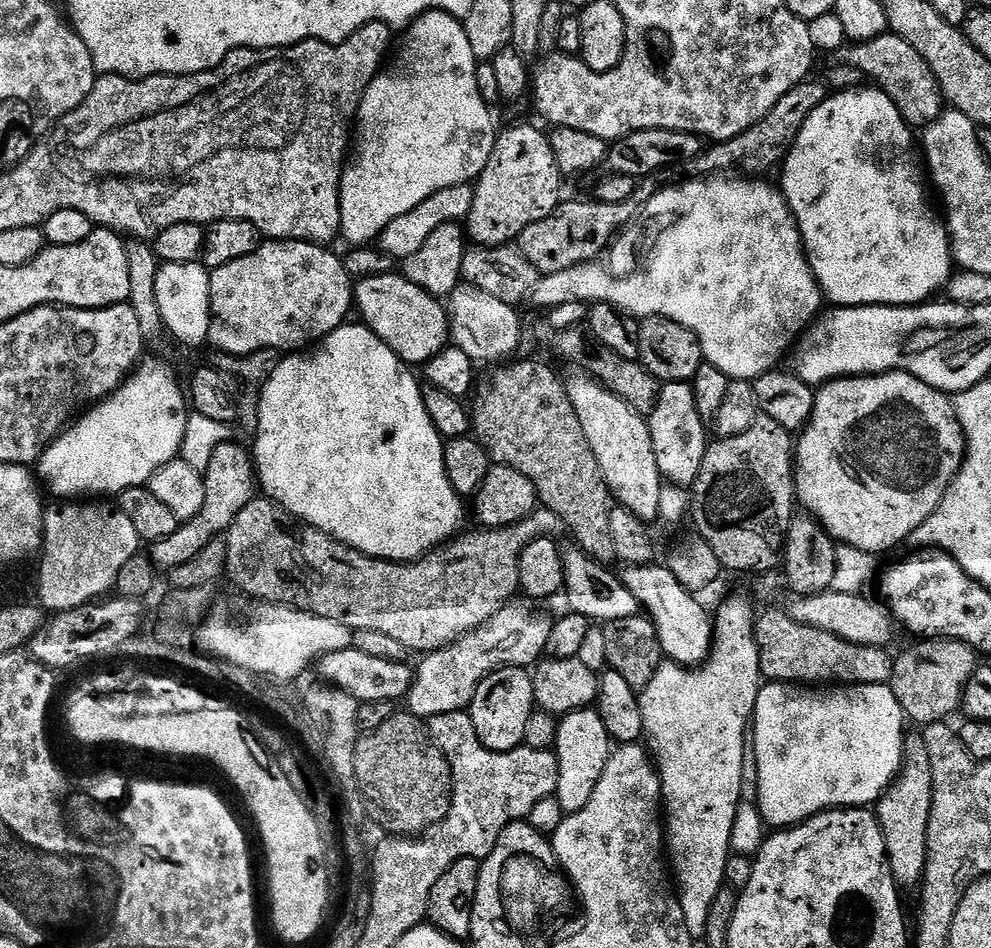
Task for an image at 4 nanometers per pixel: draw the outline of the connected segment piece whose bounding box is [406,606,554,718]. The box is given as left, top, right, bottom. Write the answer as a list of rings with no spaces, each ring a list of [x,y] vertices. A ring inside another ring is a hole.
[[[517,606],[503,608],[498,616],[490,618],[481,628],[468,632],[462,639],[449,644],[438,652],[429,652],[423,657],[420,665],[415,665],[412,688],[406,697],[407,711],[414,716],[431,718],[450,711],[465,711],[472,705],[476,685],[484,676],[497,672],[502,666],[532,666],[545,655],[547,640],[552,632],[553,617],[531,616]]]

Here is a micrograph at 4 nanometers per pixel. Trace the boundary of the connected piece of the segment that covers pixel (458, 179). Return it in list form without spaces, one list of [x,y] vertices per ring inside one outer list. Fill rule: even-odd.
[[[433,10],[431,12],[423,12],[417,20],[407,25],[405,32],[408,33],[405,34],[404,41],[401,44],[399,41],[398,47],[391,57],[390,65],[392,64],[392,68],[385,67],[372,79],[370,86],[364,91],[360,109],[356,112],[354,147],[351,149],[350,159],[345,163],[344,173],[340,179],[340,227],[343,239],[348,239],[349,245],[352,246],[371,245],[379,237],[380,233],[384,231],[384,228],[390,226],[390,222],[394,222],[394,218],[402,218],[402,214],[410,214],[410,210],[414,210],[414,206],[426,202],[426,198],[438,194],[438,190],[446,190],[450,186],[472,184],[477,181],[485,170],[486,164],[490,160],[491,152],[495,148],[498,127],[496,128],[495,122],[492,121],[493,109],[483,100],[483,96],[479,92],[478,74],[476,73],[478,59],[474,54],[473,47],[470,46],[465,21],[461,17]]]

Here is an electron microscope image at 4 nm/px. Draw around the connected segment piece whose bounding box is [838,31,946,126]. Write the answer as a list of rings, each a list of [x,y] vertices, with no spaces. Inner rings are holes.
[[[887,31],[873,40],[861,40],[845,46],[840,49],[838,56],[843,63],[856,67],[864,78],[872,79],[869,81],[890,97],[910,126],[937,120],[940,113],[945,111],[946,101],[930,66],[922,54],[910,46],[910,42],[898,38],[893,32]]]

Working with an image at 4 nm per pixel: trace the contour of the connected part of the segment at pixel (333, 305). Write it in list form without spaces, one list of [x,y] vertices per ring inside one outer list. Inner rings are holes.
[[[268,240],[261,243],[254,254],[246,254],[246,258],[238,258],[238,262],[230,262],[230,266],[211,269],[210,272],[210,306],[212,307],[212,321],[210,322],[210,334],[208,344],[216,347],[218,351],[225,352],[223,355],[228,358],[239,358],[249,356],[255,352],[261,352],[267,348],[273,348],[281,354],[292,354],[297,350],[307,349],[315,345],[332,333],[335,328],[340,327],[349,319],[348,311],[351,313],[354,308],[354,280],[344,269],[343,259],[332,253],[331,247],[322,244],[309,244],[306,240]]]

